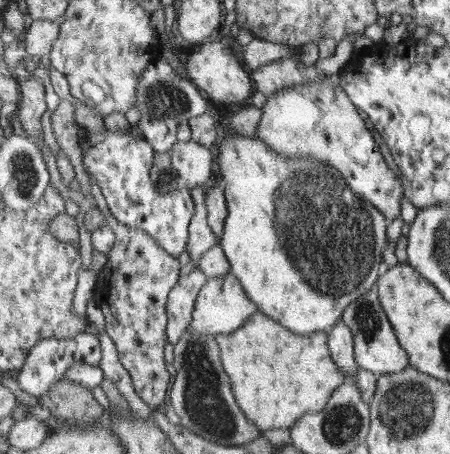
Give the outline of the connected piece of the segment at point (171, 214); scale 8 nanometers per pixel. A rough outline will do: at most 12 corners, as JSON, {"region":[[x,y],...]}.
{"region":[[136,129],[81,138],[111,214],[172,257],[187,250],[191,190],[159,192]]}

